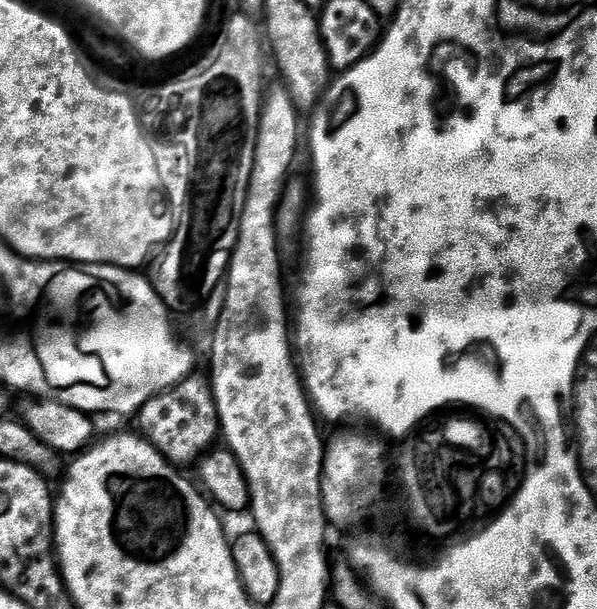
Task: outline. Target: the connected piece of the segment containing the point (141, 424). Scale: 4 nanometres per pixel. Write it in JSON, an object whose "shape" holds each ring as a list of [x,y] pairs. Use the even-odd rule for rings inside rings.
{"shape":[[[191,374],[181,380],[177,387],[153,396],[138,409],[137,420],[137,431],[150,441],[161,456],[165,456],[175,466],[190,463],[193,465],[199,457],[215,447],[214,439],[218,440],[220,436],[217,402],[211,381],[206,378],[201,380],[197,374]]]}

